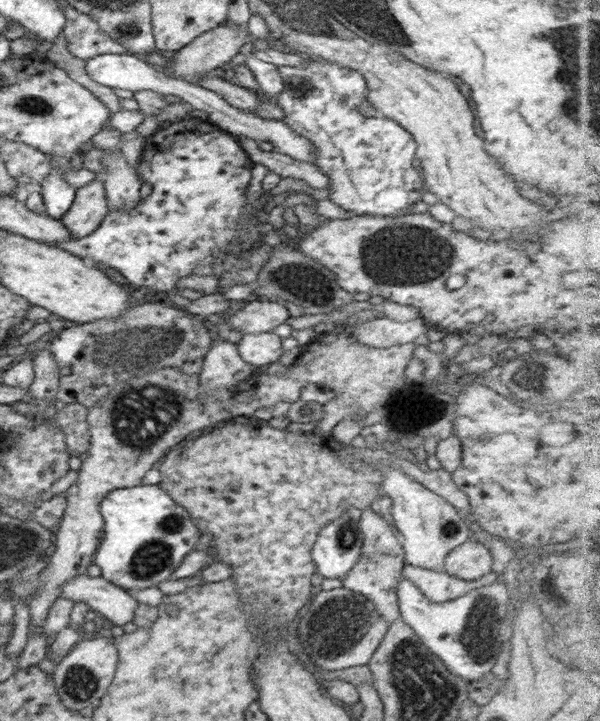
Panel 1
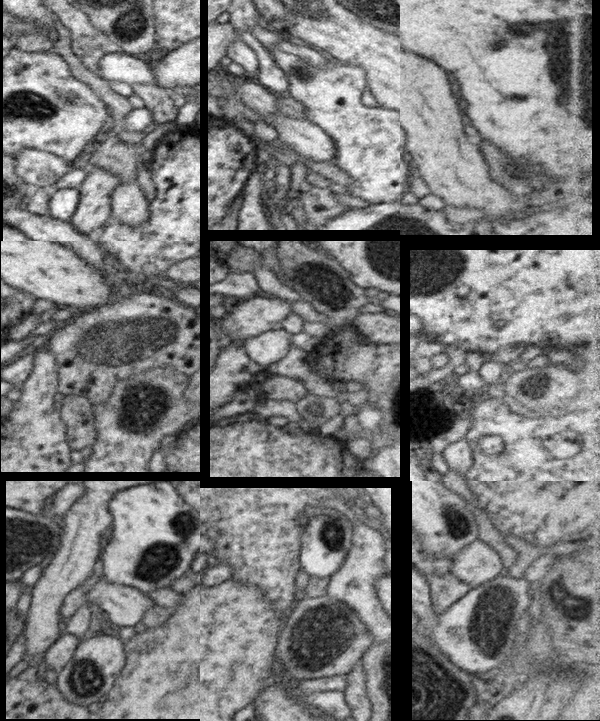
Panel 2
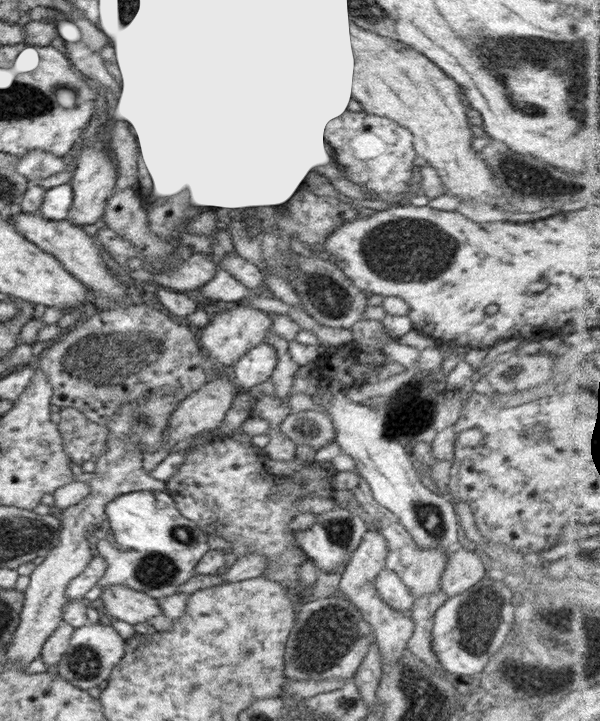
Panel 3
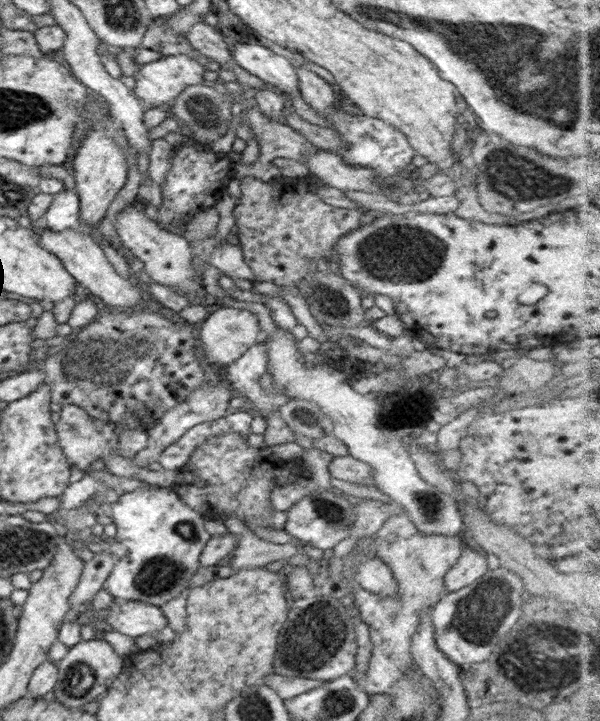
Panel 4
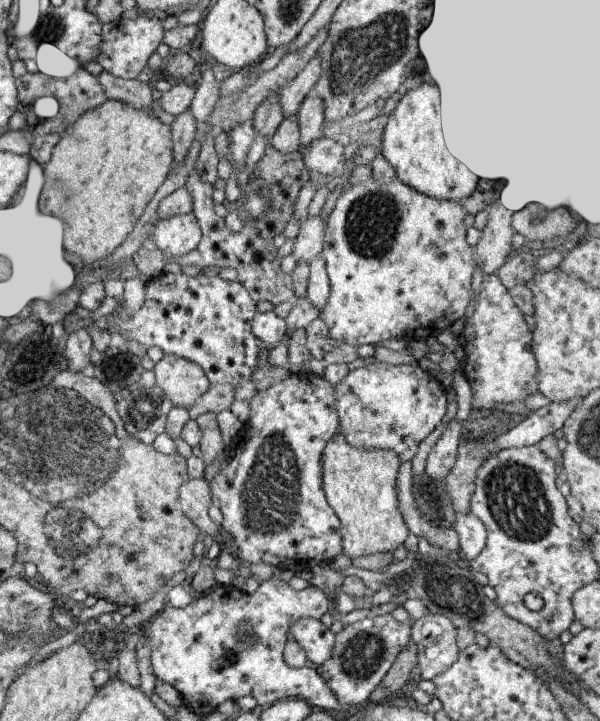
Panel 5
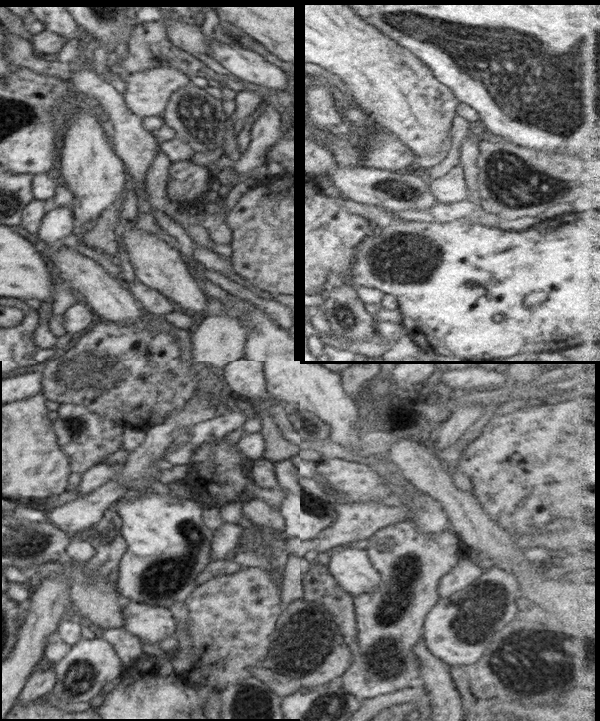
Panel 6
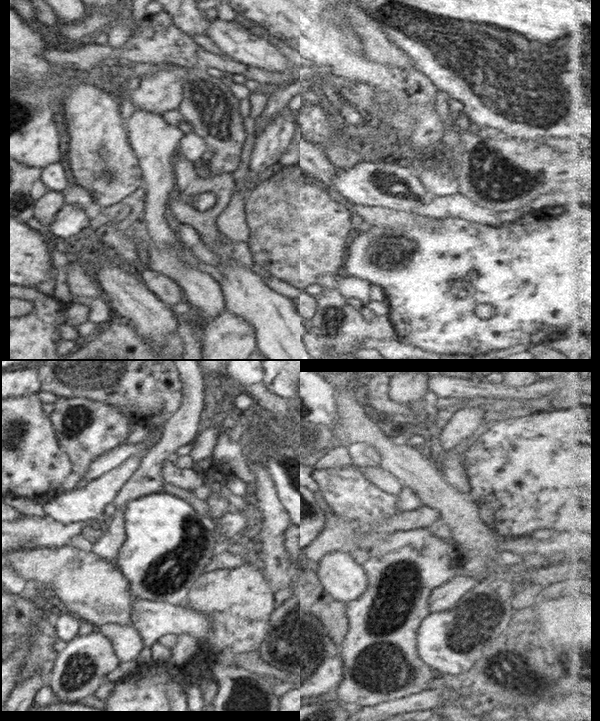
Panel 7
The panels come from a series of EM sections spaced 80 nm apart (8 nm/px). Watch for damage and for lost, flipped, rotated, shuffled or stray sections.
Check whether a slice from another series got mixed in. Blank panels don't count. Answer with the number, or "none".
5

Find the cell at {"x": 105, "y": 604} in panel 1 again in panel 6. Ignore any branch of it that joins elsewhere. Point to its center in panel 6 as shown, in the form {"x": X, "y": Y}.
{"x": 153, "y": 624}

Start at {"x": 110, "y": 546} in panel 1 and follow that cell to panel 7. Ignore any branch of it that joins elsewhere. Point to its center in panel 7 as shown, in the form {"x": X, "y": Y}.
{"x": 167, "y": 543}

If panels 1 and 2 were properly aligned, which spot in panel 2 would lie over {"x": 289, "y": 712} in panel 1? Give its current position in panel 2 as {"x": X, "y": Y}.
{"x": 279, "y": 719}

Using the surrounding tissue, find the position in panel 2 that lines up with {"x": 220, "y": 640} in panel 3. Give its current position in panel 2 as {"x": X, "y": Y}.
{"x": 207, "y": 643}

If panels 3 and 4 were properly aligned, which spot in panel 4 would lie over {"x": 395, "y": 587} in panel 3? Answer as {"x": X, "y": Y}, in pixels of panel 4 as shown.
{"x": 394, "y": 581}

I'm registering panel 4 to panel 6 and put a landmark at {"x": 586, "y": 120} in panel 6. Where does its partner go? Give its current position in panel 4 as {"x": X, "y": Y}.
{"x": 581, "y": 115}

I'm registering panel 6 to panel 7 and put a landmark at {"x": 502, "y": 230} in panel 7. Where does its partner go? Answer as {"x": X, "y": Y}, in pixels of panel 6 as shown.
{"x": 516, "y": 237}

